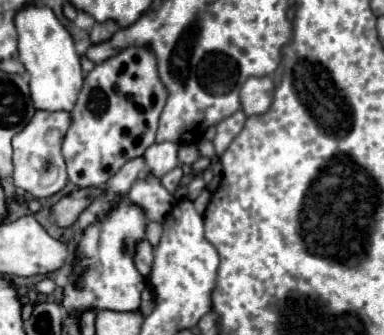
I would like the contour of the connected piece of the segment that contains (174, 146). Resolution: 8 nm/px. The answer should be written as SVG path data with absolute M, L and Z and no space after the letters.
M161 142L161 144L149 146L143 154L147 162L147 170L153 172L157 178L161 178L163 174L167 174L179 164L177 150L179 150L177 142Z

